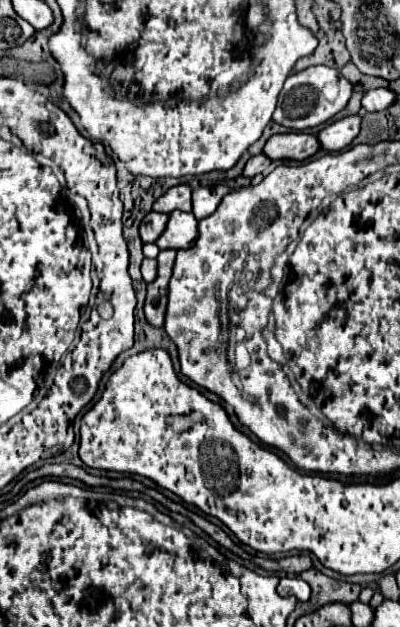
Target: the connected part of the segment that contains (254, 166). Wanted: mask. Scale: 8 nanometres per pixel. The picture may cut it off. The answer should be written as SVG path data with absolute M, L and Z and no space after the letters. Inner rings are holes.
M266 154L252 156L252 158L246 162L246 166L244 166L244 176L254 178L256 174L262 174L262 172L264 172L264 168L268 168L268 166L270 166L270 162L272 162L272 160L270 160Z

